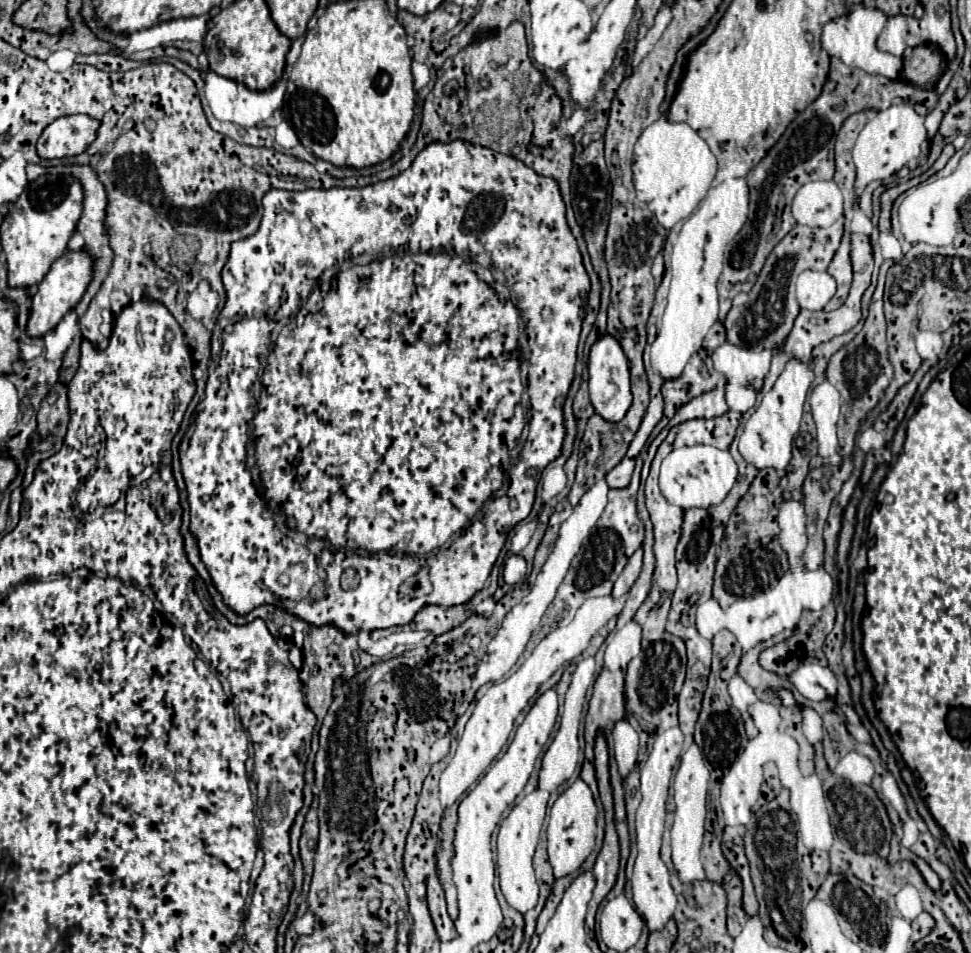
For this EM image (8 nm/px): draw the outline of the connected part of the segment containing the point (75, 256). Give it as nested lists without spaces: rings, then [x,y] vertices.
[[[68,250],[52,264],[50,272],[38,284],[38,292],[32,296],[32,314],[28,320],[30,336],[44,336],[64,318],[66,312],[70,312],[80,302],[88,284],[92,282],[92,270],[94,270],[94,258],[86,250],[78,250],[78,252]]]

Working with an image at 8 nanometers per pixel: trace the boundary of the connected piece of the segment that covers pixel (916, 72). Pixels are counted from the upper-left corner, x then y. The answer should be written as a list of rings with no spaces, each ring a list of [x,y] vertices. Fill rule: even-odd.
[[[918,46],[912,50],[912,54],[904,60],[904,78],[912,84],[926,88],[928,82],[934,82],[944,72],[944,60],[938,52]]]

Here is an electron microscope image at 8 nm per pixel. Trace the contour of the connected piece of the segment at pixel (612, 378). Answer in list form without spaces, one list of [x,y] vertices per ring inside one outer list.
[[[606,334],[592,346],[590,360],[588,360],[588,372],[590,372],[590,402],[594,410],[606,422],[620,422],[620,418],[624,418],[624,414],[632,406],[632,392],[630,392],[628,358],[624,356],[616,338]]]

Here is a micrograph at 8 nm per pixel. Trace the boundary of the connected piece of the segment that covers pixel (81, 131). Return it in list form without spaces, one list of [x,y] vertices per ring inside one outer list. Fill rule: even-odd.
[[[76,114],[52,122],[38,140],[40,158],[64,158],[80,154],[96,138],[98,122],[90,116]]]

